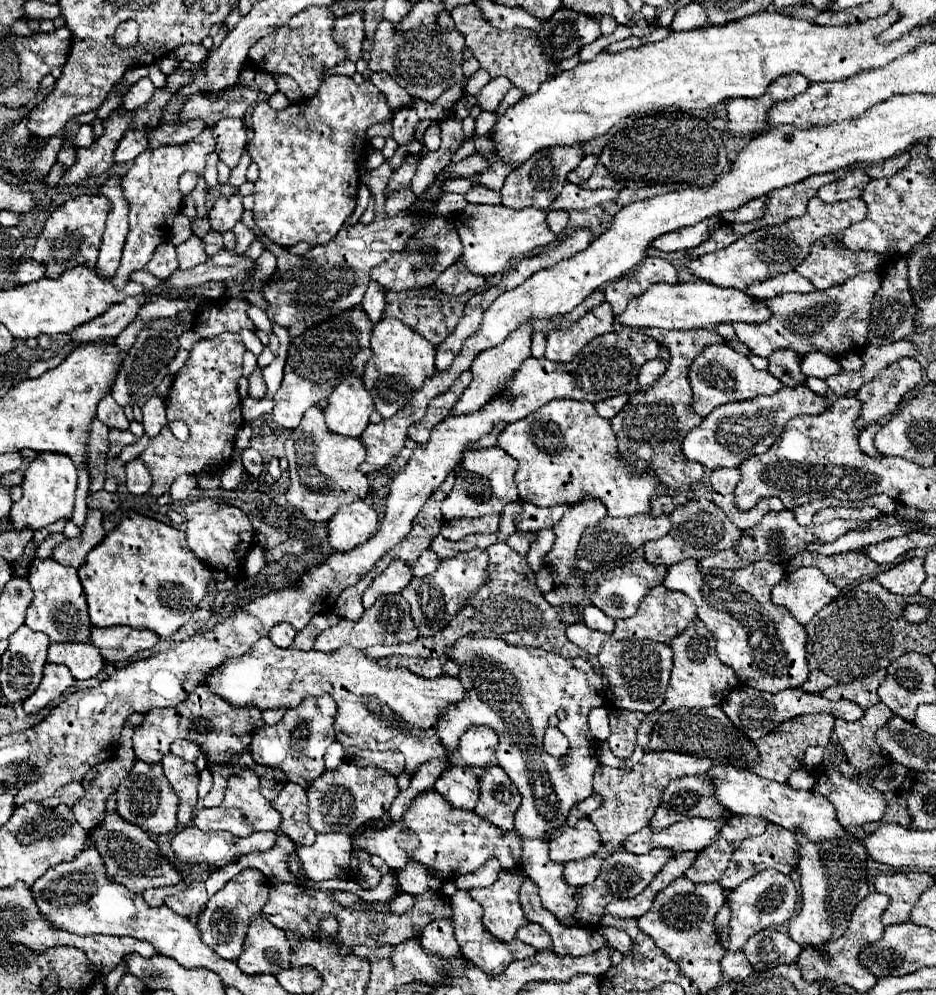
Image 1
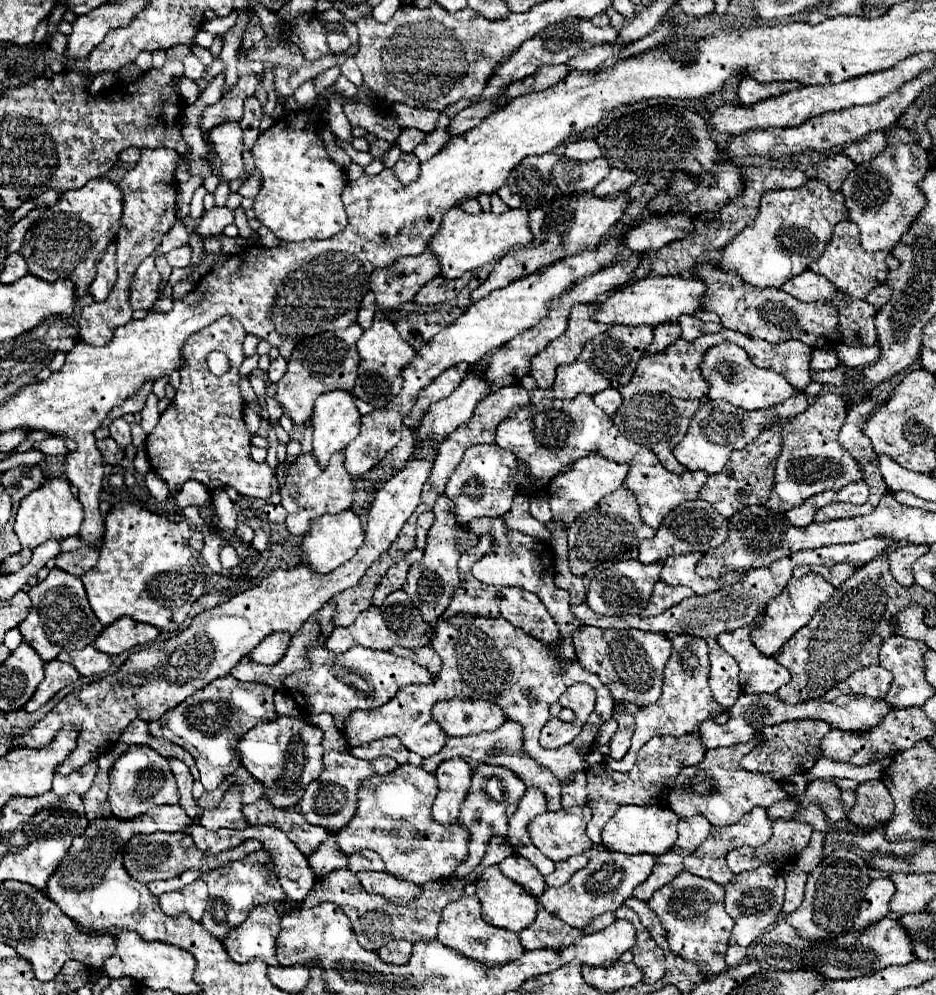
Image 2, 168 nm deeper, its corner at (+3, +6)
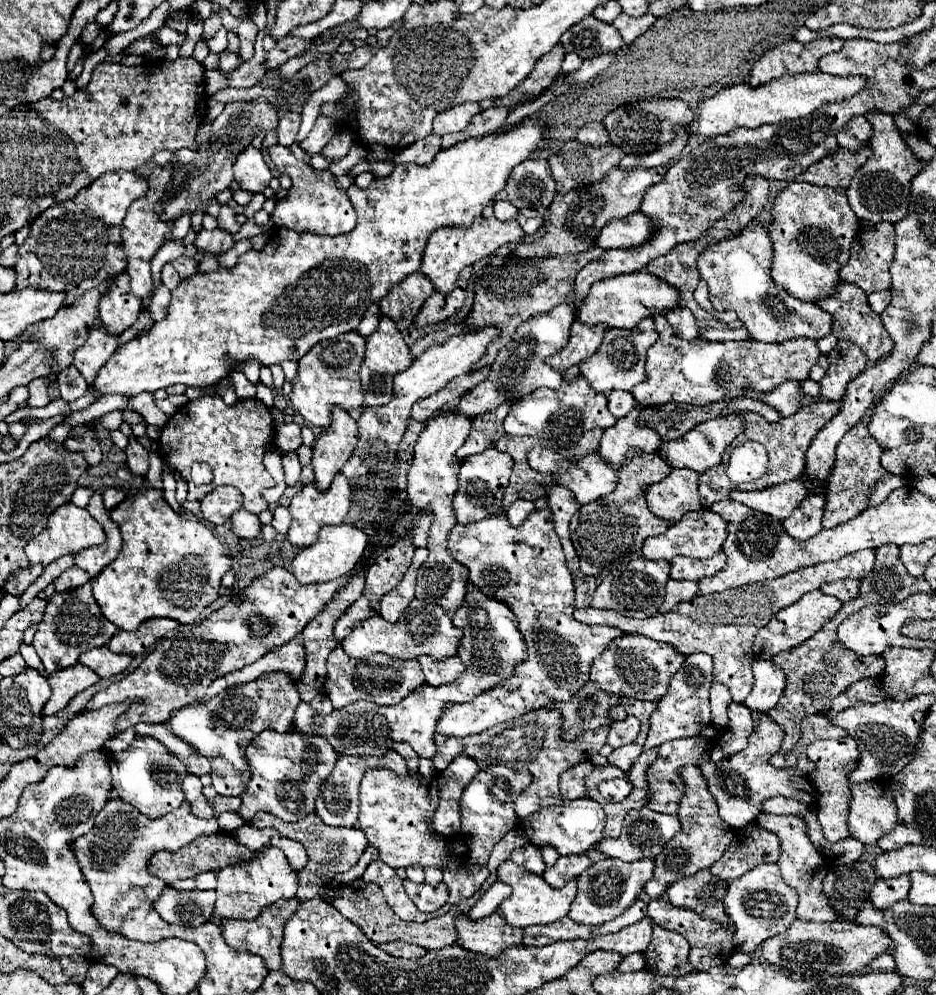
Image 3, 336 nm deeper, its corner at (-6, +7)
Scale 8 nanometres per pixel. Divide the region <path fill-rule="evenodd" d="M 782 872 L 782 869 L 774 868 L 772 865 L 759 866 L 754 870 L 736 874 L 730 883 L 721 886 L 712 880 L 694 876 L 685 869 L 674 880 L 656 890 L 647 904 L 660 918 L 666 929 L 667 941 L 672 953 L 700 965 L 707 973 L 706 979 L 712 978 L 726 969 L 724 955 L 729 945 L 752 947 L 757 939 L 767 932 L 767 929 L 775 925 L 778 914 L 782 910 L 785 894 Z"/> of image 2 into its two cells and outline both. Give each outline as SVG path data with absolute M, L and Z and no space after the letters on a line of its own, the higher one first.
M764 865L740 872L733 876L730 883L723 886L725 897L723 906L726 913L734 919L734 929L729 938L729 945L752 947L767 929L776 923L784 901L785 881L782 869Z
M686 869L648 900L648 907L660 918L667 933L669 949L673 954L703 967L707 978L726 969L725 957L734 919L723 906L725 890L721 884L690 874Z

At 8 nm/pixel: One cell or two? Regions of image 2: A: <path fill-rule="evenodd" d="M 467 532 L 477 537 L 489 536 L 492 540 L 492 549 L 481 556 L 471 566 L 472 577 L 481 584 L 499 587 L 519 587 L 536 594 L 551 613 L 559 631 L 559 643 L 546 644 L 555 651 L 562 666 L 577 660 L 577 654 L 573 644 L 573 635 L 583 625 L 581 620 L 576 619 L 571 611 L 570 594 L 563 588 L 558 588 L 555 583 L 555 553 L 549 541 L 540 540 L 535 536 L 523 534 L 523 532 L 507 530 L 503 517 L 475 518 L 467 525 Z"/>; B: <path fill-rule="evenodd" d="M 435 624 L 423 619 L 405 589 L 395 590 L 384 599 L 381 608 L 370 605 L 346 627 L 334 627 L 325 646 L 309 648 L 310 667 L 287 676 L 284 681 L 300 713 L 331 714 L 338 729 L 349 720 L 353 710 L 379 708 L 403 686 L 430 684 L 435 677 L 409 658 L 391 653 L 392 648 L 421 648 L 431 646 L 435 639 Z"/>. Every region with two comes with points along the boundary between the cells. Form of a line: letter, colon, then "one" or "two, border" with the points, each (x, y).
A: one
B: two, border (324, 646), (333, 653), (346, 651), (355, 645), (373, 650), (390, 651)

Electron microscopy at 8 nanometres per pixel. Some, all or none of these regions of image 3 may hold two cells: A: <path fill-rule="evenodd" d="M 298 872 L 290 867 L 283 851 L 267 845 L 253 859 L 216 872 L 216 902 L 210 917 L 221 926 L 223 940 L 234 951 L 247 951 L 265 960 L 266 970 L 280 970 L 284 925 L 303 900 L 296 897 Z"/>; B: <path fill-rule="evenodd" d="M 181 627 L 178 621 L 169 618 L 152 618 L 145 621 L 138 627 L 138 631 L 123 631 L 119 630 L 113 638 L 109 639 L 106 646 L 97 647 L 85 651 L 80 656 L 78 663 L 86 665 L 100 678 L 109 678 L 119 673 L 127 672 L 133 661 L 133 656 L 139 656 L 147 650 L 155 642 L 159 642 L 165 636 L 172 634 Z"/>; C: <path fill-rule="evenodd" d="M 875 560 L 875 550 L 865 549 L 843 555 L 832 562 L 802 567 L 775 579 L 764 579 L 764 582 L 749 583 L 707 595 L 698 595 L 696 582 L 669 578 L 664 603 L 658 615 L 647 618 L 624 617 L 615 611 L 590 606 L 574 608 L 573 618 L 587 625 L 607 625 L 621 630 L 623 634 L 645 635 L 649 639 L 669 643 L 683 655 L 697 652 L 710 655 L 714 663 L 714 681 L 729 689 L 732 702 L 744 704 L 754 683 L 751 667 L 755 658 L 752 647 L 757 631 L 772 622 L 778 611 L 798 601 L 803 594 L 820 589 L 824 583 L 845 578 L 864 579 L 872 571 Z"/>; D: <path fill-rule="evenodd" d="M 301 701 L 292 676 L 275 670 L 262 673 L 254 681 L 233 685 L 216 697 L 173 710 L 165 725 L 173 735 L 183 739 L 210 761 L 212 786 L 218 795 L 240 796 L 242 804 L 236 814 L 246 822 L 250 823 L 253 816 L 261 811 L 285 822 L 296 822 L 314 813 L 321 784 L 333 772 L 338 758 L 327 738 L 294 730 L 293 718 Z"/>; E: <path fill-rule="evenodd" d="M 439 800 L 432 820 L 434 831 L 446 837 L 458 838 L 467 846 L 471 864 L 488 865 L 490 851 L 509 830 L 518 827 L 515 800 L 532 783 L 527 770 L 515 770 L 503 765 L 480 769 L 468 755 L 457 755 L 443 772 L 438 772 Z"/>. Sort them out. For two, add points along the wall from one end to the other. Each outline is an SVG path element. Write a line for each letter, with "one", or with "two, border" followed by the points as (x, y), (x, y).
A: two, border (295, 896), (281, 898), (267, 905), (255, 918), (227, 918), (219, 923)
B: two, border (105, 646), (113, 652), (126, 653), (132, 656)
C: two, border (698, 595), (687, 601), (681, 601), (664, 614), (660, 614)
D: two, border (292, 727), (282, 732), (265, 728), (244, 749), (250, 776), (240, 796)
E: two, border (480, 769), (464, 787), (459, 799), (460, 830), (458, 837)

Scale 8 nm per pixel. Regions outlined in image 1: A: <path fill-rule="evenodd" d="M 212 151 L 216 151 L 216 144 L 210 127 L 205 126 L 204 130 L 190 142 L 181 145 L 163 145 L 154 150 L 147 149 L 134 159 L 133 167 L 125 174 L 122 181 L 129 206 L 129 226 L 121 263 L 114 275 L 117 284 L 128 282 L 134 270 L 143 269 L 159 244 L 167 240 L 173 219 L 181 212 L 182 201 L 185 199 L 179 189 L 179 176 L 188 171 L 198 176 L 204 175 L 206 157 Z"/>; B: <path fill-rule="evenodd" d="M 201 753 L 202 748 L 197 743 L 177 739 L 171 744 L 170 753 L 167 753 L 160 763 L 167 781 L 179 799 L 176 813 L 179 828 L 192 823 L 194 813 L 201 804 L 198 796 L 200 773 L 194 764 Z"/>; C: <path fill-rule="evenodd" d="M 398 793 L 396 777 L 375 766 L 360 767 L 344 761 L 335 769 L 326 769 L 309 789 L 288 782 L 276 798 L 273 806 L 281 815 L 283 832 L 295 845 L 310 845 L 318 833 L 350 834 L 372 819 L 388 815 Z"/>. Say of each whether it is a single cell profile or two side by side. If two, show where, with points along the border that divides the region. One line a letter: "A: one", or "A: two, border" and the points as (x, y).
A: one
B: two, border (169, 753), (174, 753), (193, 763)
C: two, border (306, 791), (308, 824), (318, 832)

